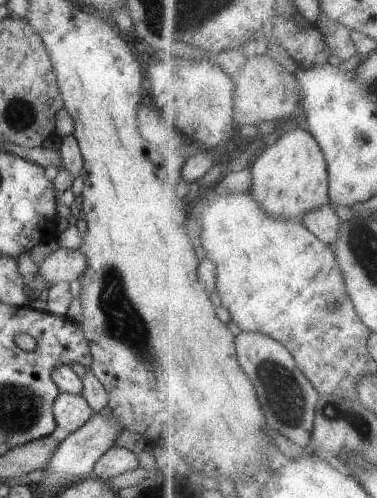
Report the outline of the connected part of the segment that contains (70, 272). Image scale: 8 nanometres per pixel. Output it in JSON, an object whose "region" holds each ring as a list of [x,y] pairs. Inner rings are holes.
{"region":[[[58,248],[38,269],[47,285],[75,281],[85,271],[88,257],[78,248]]]}

